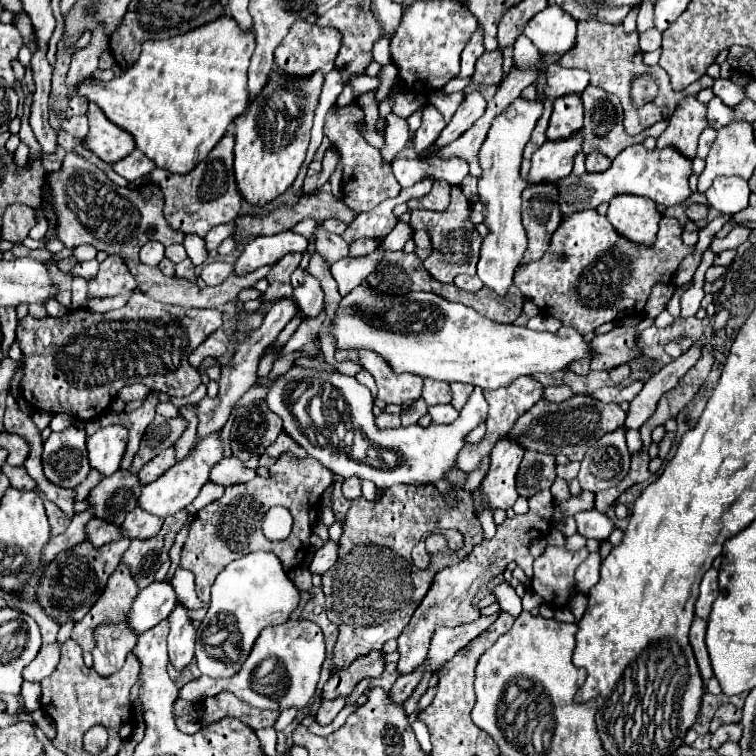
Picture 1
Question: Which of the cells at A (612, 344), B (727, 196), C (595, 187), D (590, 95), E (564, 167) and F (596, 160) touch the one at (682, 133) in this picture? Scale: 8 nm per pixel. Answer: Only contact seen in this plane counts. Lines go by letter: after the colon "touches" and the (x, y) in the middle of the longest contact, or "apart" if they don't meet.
A: apart
B: apart
C: touches (677, 148)
D: touches (665, 128)
E: apart
F: apart

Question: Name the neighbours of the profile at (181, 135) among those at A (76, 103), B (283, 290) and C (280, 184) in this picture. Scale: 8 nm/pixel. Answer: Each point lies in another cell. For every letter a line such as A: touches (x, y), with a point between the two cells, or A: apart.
A: touches (82, 96)
B: apart
C: touches (240, 114)

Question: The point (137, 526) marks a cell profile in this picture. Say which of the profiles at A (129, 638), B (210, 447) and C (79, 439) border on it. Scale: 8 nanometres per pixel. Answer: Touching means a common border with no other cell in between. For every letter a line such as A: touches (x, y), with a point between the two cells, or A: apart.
A: apart
B: touches (150, 512)
C: apart

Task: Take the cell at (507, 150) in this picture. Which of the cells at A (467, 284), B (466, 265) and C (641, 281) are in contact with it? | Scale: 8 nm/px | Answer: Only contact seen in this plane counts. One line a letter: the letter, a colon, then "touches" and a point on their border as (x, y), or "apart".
A: touches (481, 280)
B: touches (478, 256)
C: touches (514, 273)

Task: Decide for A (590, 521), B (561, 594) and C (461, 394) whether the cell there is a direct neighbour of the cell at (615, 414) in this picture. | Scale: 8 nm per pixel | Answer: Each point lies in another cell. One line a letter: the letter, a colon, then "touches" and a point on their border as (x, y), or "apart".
A: apart
B: apart
C: apart

